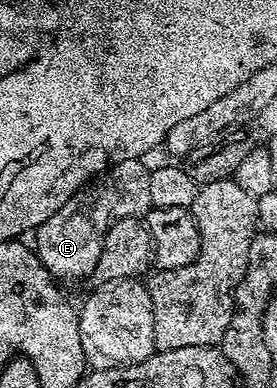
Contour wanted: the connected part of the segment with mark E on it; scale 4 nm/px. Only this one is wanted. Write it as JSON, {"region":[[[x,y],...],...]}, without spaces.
{"region":[[[139,158],[113,164],[84,185],[75,196],[68,198],[68,202],[64,202],[64,206],[60,206],[60,210],[48,218],[48,222],[36,229],[32,236],[32,247],[55,281],[93,277],[100,262],[102,243],[106,241],[112,225],[124,218],[145,217],[150,211],[150,168],[146,162]]]}

